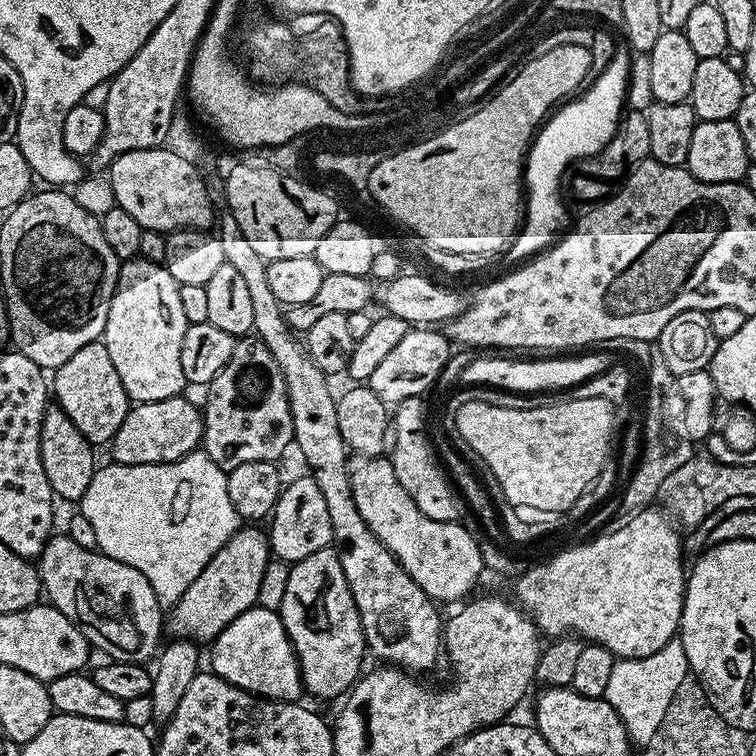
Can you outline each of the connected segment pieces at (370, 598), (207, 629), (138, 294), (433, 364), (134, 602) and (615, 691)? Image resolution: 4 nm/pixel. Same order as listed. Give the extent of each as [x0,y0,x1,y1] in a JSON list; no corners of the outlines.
[[218,210,442,670],[174,527,270,641],[102,266,189,404],[368,326,450,406],[38,546,162,665],[603,638,683,745]]

